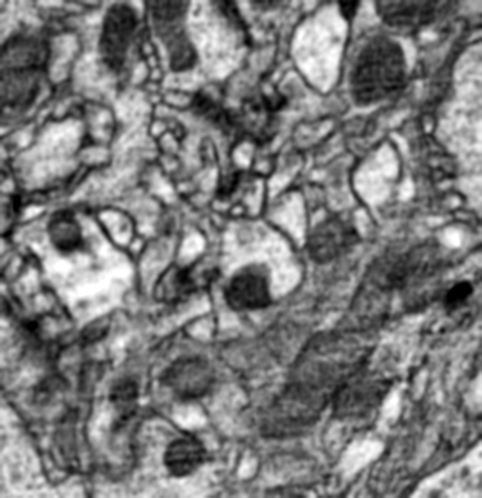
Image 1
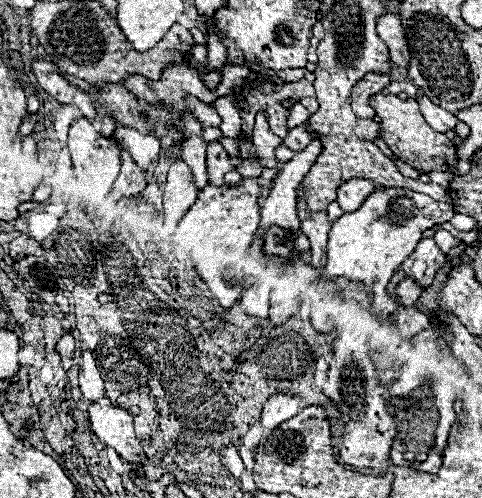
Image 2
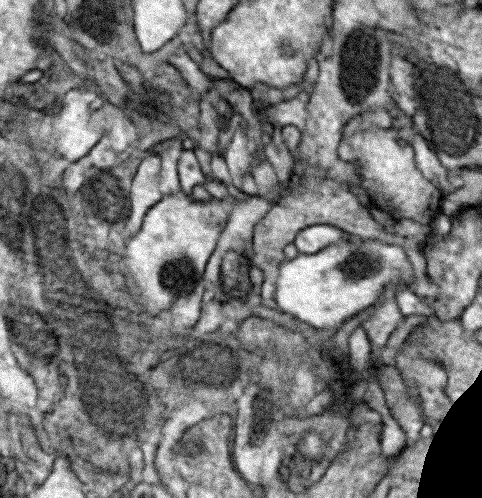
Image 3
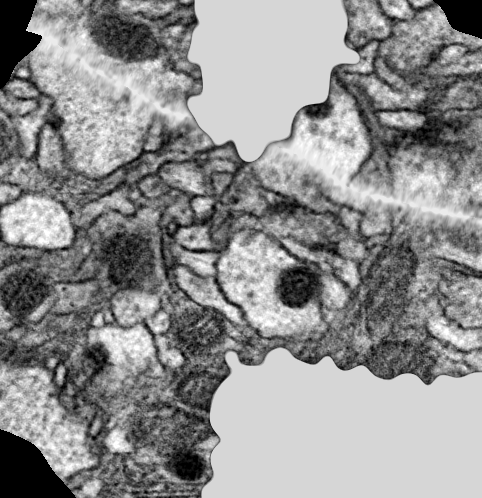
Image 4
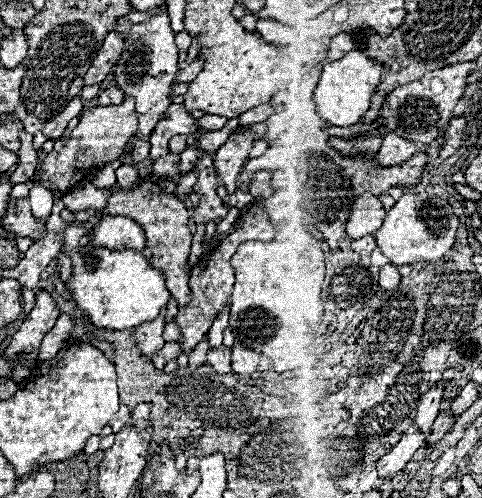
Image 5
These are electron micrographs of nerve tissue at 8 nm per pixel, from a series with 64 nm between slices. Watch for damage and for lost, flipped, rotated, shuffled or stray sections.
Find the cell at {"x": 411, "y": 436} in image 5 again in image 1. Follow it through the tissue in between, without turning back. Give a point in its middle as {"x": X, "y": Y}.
{"x": 363, "y": 451}

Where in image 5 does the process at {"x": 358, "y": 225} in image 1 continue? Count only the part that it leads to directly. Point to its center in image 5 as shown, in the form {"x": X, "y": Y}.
{"x": 390, "y": 280}

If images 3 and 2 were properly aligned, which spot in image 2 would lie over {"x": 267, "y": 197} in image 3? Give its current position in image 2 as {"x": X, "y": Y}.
{"x": 302, "y": 160}

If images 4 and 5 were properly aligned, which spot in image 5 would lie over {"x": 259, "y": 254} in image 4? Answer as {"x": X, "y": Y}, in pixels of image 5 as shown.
{"x": 251, "y": 272}

